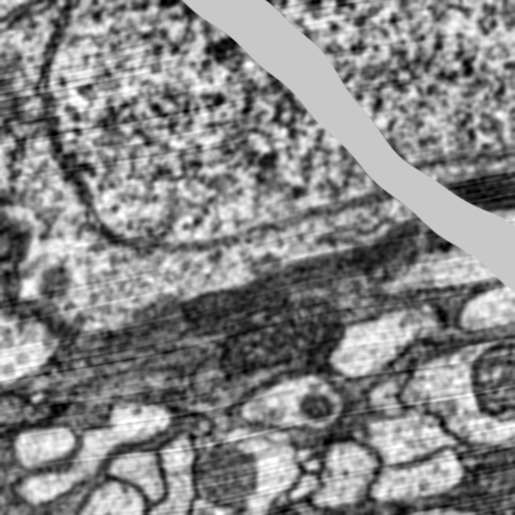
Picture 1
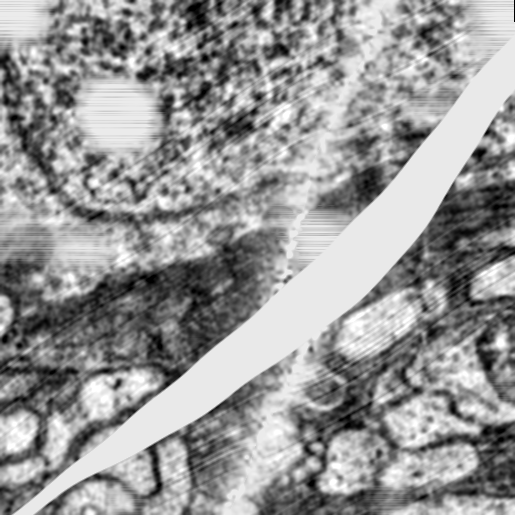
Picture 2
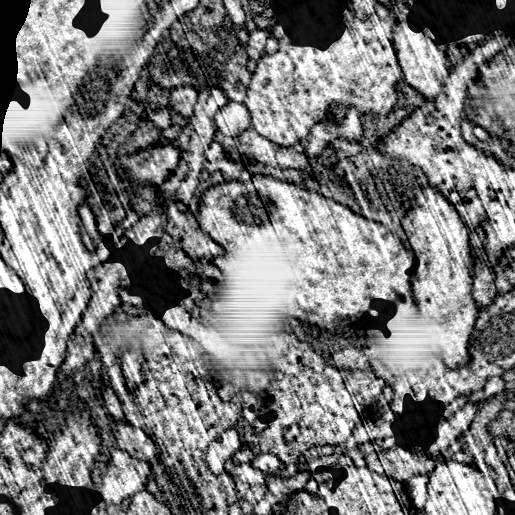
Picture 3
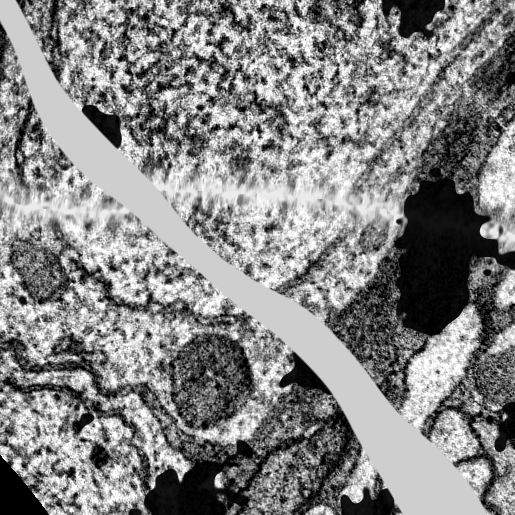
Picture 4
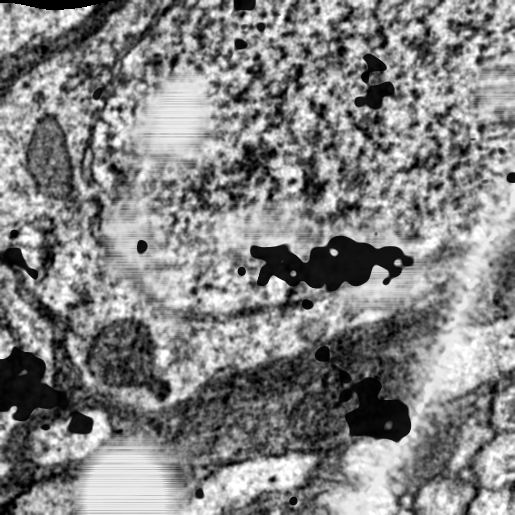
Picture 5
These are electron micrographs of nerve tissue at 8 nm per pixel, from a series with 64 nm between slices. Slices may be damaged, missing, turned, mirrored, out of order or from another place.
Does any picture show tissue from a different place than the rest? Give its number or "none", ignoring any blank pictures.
3

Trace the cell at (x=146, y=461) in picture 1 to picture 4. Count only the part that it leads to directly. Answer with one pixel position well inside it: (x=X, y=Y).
(x=453, y=440)

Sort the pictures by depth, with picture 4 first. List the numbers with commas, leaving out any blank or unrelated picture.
4, 5, 2, 1

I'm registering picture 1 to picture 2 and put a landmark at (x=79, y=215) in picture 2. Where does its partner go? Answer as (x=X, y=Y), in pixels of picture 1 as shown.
(x=109, y=246)

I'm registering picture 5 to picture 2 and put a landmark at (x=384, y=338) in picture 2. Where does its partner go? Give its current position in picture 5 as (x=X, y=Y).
(x=456, y=383)

